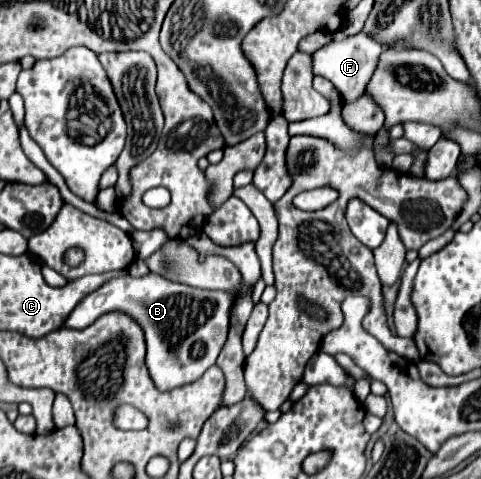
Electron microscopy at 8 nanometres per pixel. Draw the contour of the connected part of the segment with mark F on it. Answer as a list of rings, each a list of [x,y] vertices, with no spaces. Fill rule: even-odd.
[[[354,35],[346,41],[330,41],[314,53],[314,75],[324,75],[330,79],[338,87],[346,105],[354,103],[358,97],[362,97],[368,79],[372,79],[372,71],[376,71],[376,59],[380,59],[382,51],[384,49],[366,35]]]

